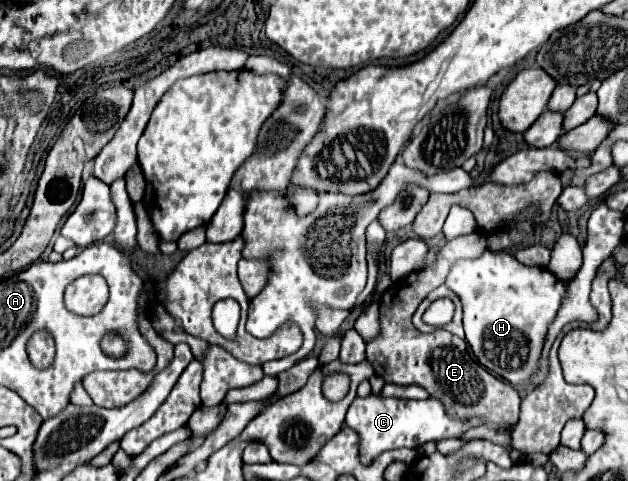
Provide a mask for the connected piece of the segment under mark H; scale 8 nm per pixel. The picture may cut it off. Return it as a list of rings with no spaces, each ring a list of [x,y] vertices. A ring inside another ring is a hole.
[[[483,252],[479,258],[473,260],[459,260],[449,272],[445,282],[463,302],[463,324],[467,342],[477,356],[477,360],[495,376],[503,378],[505,382],[517,386],[529,382],[529,376],[537,372],[543,340],[547,326],[551,324],[553,316],[557,316],[557,308],[567,288],[567,280],[559,280],[553,272],[539,266],[525,266],[517,262],[509,252]]]

